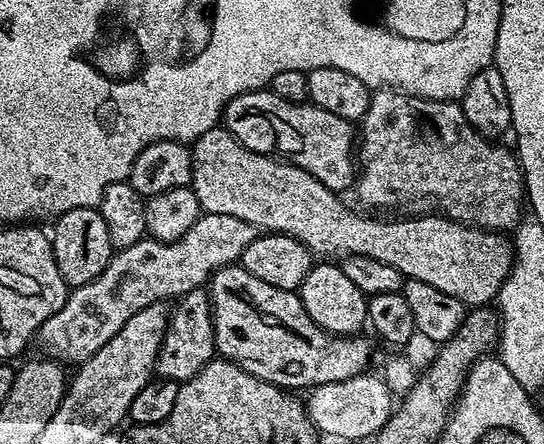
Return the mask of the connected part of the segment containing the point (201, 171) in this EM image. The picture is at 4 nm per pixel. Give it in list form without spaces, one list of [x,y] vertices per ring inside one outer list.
[[[217,125],[202,137],[198,137],[190,147],[192,153],[192,192],[198,197],[201,212],[226,213],[226,217],[238,217],[241,221],[250,221],[258,229],[268,233],[289,235],[302,245],[312,250],[316,257],[347,257],[349,255],[365,255],[374,257],[374,261],[382,261],[386,265],[394,265],[405,280],[417,279],[426,281],[426,285],[434,285],[434,289],[442,289],[442,293],[450,293],[450,297],[458,297],[465,308],[475,309],[491,304],[500,293],[503,283],[512,269],[514,248],[503,234],[485,231],[475,225],[458,223],[455,219],[443,214],[420,215],[417,219],[400,219],[391,223],[388,219],[367,219],[356,211],[351,211],[343,203],[341,196],[322,185],[318,177],[311,175],[306,169],[285,161],[275,154],[263,155],[246,149],[223,125]]]

